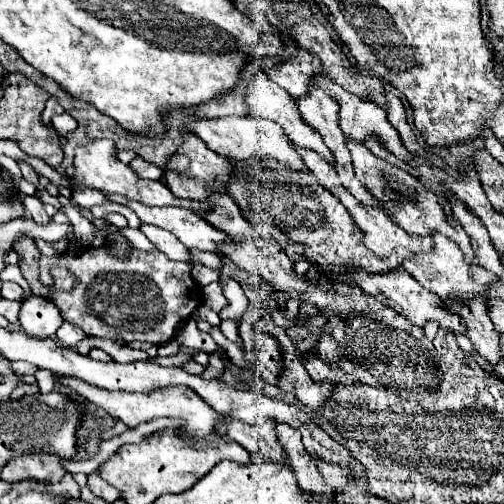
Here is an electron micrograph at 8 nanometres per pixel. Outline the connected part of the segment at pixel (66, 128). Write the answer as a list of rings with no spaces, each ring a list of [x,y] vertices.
[[[69,113],[55,115],[55,117],[51,119],[51,123],[53,123],[53,127],[55,127],[55,131],[57,131],[59,135],[67,135],[67,133],[71,133],[71,131],[75,129],[75,119],[73,119]]]

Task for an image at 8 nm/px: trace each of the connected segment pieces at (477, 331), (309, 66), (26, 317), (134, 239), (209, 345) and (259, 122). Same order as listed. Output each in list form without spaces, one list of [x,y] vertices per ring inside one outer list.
[[[471,299],[469,305],[447,303],[451,311],[459,311],[467,319],[467,337],[473,341],[477,353],[491,365],[501,361],[501,337],[495,333],[483,299]]]
[[[299,49],[299,55],[283,65],[275,65],[273,69],[265,67],[265,73],[275,81],[279,87],[289,91],[295,99],[301,99],[309,93],[309,87],[313,85],[313,75],[321,73],[323,67],[315,55],[309,51]]]
[[[27,297],[19,311],[19,325],[35,339],[51,339],[61,325],[61,313],[57,305],[43,297]]]
[[[126,227],[120,233],[133,245],[134,248],[143,252],[156,250],[156,247],[148,241],[140,230]]]
[[[190,318],[186,325],[178,331],[175,339],[180,343],[180,345],[196,351],[203,351],[211,354],[214,352],[216,346],[217,351],[223,351],[223,349],[215,343],[210,334],[198,330],[197,322],[192,318]]]
[[[221,117],[221,119],[191,119],[191,129],[193,133],[207,143],[209,149],[213,149],[219,155],[225,157],[235,157],[237,161],[247,161],[255,155],[267,155],[275,157],[279,163],[285,167],[297,169],[299,173],[311,173],[305,163],[299,159],[301,155],[295,153],[297,149],[293,143],[287,139],[283,129],[277,123],[271,123],[261,117]]]

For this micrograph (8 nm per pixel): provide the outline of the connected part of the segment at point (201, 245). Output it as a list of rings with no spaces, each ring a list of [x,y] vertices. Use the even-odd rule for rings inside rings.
[[[105,195],[105,197],[133,209],[143,223],[157,225],[157,227],[171,231],[185,247],[215,253],[223,261],[227,259],[219,251],[217,243],[227,241],[229,235],[215,229],[211,223],[205,221],[205,217],[199,217],[197,213],[187,211],[187,209],[179,209],[179,207],[139,207],[139,203],[127,203],[127,199],[117,197],[117,195]]]

